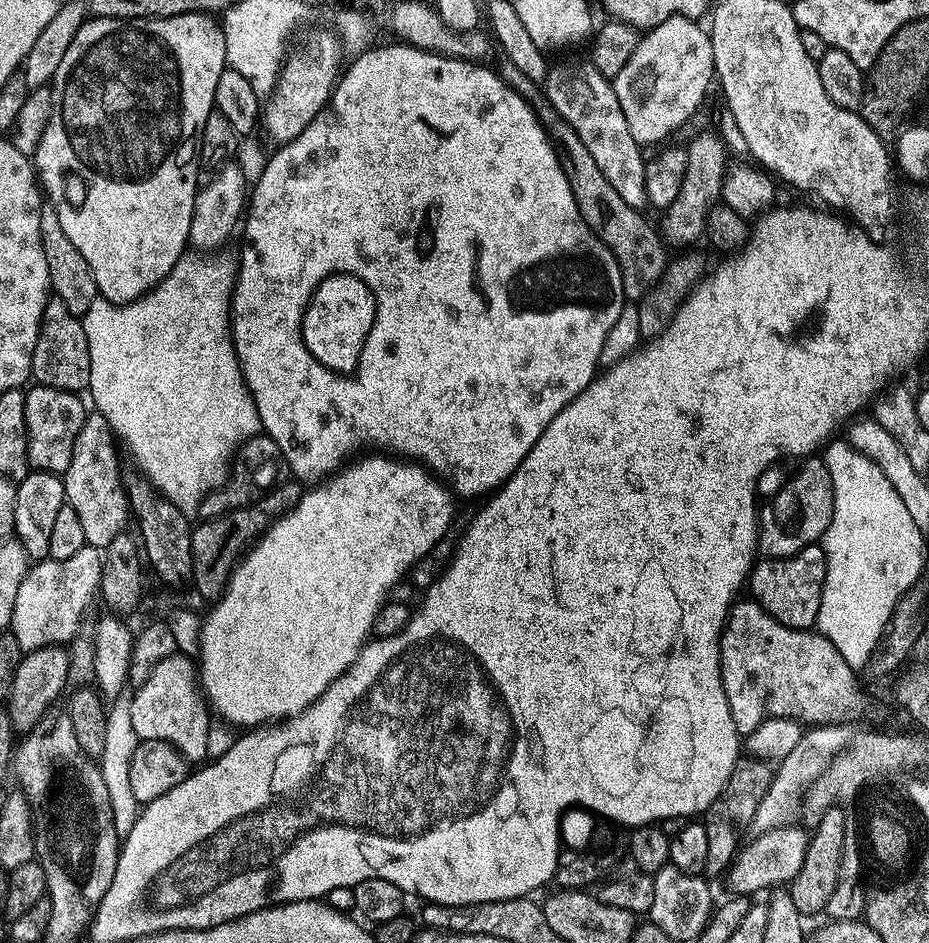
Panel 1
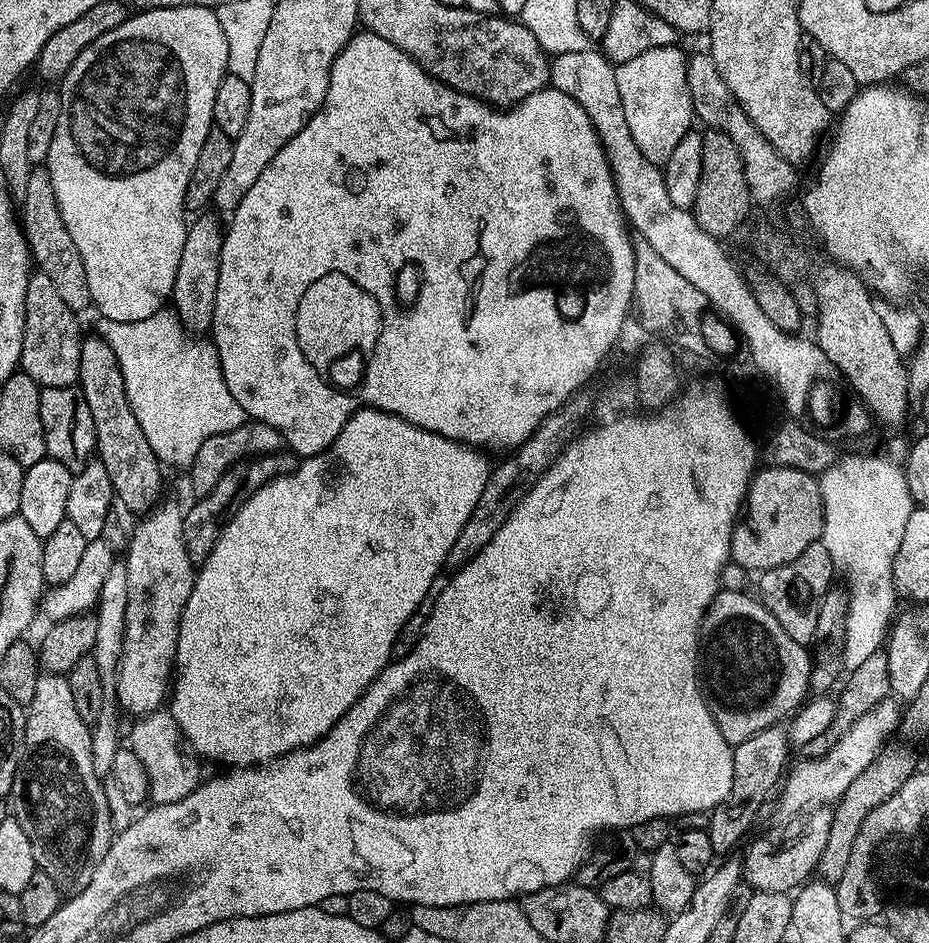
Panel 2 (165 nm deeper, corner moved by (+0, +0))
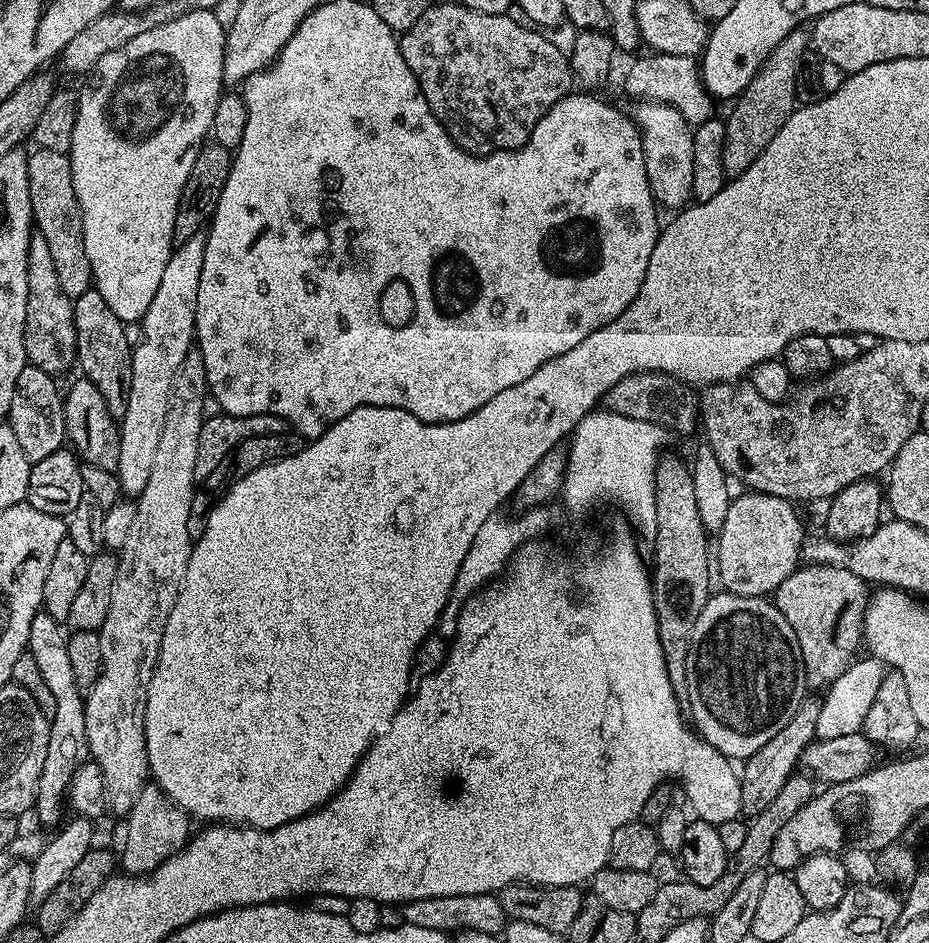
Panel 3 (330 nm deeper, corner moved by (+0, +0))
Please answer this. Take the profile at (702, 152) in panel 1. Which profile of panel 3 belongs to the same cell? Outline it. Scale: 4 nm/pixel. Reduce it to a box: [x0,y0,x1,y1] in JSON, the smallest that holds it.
[722,27,809,177]

